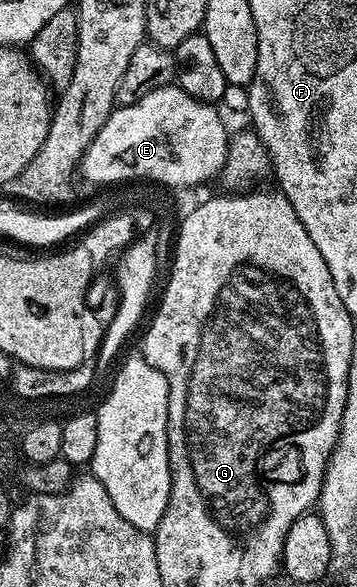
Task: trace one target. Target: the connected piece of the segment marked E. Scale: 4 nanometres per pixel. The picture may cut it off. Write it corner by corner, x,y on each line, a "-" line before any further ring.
179,85
159,87
134,105
116,107
86,149
82,175
92,183
106,183
102,185
151,181
168,189
215,180
224,168
230,138
216,110
213,104
190,97

